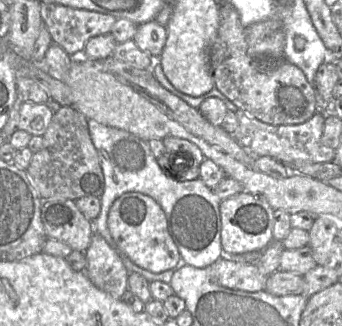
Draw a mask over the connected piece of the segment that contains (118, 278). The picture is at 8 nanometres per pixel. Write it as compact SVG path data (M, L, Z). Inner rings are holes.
M97 232L93 233L85 251L85 274L98 289L115 299L121 299L128 289L129 272L120 256Z

